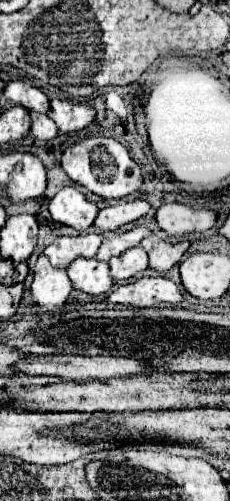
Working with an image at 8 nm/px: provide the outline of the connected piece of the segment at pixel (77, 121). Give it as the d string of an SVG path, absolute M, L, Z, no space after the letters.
M50 100L50 118L56 122L60 132L74 132L80 128L86 128L96 112L88 104L74 104L70 100Z

